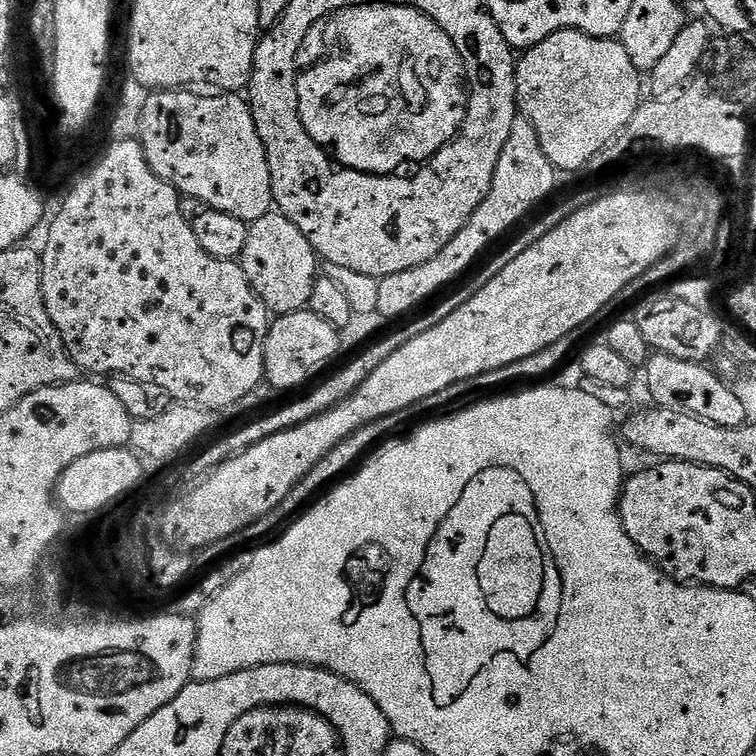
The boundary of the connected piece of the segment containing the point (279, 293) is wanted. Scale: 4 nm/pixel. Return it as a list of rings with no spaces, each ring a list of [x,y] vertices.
[[[273,210],[248,225],[246,250],[242,250],[238,263],[254,294],[262,298],[269,313],[285,316],[307,309],[314,282],[318,279],[318,257],[306,234],[302,234],[302,230],[298,230],[298,226],[294,226],[294,222],[287,220],[279,211]]]

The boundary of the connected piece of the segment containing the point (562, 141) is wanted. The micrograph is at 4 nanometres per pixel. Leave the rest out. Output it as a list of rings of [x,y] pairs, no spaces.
[[[568,28],[564,32],[550,34],[550,38],[546,38],[542,42],[535,44],[532,48],[527,49],[527,51],[517,59],[516,103],[519,111],[534,126],[534,130],[538,130],[538,142],[542,142],[542,150],[546,154],[546,158],[550,158],[550,162],[561,173],[576,171],[579,173],[586,166],[586,162],[590,162],[590,158],[594,158],[594,154],[598,154],[598,150],[602,150],[606,147],[607,144],[631,122],[634,118],[634,114],[640,109],[642,103],[642,95],[640,96],[640,80],[642,80],[642,73],[634,66],[634,62],[630,62],[630,54],[626,54],[624,45],[620,43],[619,39],[605,38],[602,36],[587,36],[584,32],[576,32],[573,28]]]

